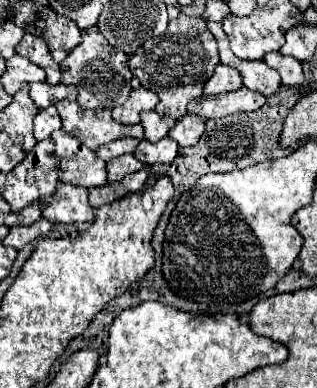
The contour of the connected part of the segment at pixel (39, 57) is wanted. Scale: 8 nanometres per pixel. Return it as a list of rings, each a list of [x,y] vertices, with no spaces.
[[[26,33],[20,41],[20,45],[16,45],[16,53],[18,55],[24,55],[26,59],[30,59],[32,63],[40,65],[44,71],[46,71],[46,81],[50,85],[56,85],[60,83],[60,67],[58,63],[52,59],[50,51],[48,51],[48,45],[44,39],[32,35],[32,33]]]

